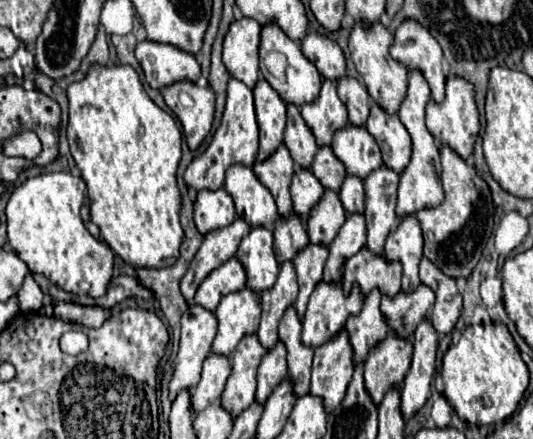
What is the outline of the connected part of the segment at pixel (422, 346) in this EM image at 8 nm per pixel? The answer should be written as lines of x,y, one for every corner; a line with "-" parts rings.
424,319
414,331
412,347
414,347
412,365
400,393
400,401
402,401
400,411
404,419
410,419
412,415
416,415
430,397
430,385
436,371
434,361
436,361
438,335
432,329
432,323
428,319

